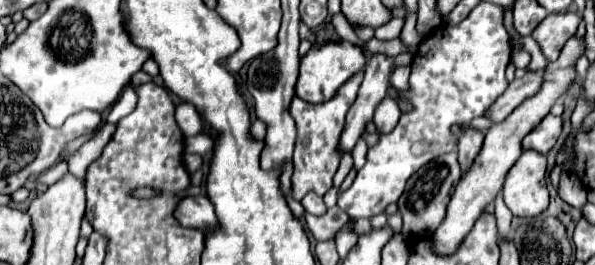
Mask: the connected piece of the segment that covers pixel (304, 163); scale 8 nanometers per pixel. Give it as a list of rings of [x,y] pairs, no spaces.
[[[357,74],[357,78],[347,82],[347,86],[341,86],[341,90],[337,92],[337,98],[331,98],[329,102],[323,102],[323,104],[291,102],[289,112],[293,114],[293,120],[297,122],[297,132],[299,132],[295,154],[293,154],[293,176],[291,176],[295,200],[301,200],[307,192],[317,192],[319,196],[323,196],[333,186],[333,174],[336,173],[340,164],[337,138],[341,136],[349,106],[357,98],[361,76],[363,74]]]

